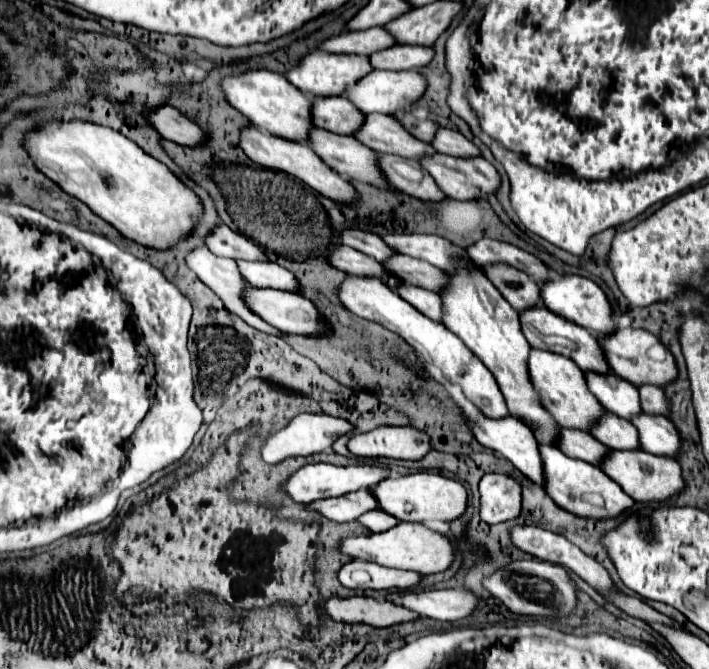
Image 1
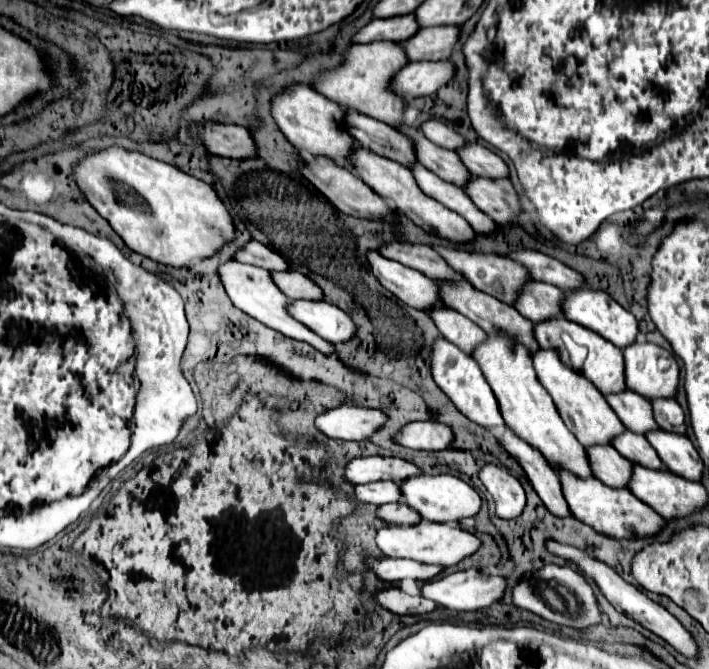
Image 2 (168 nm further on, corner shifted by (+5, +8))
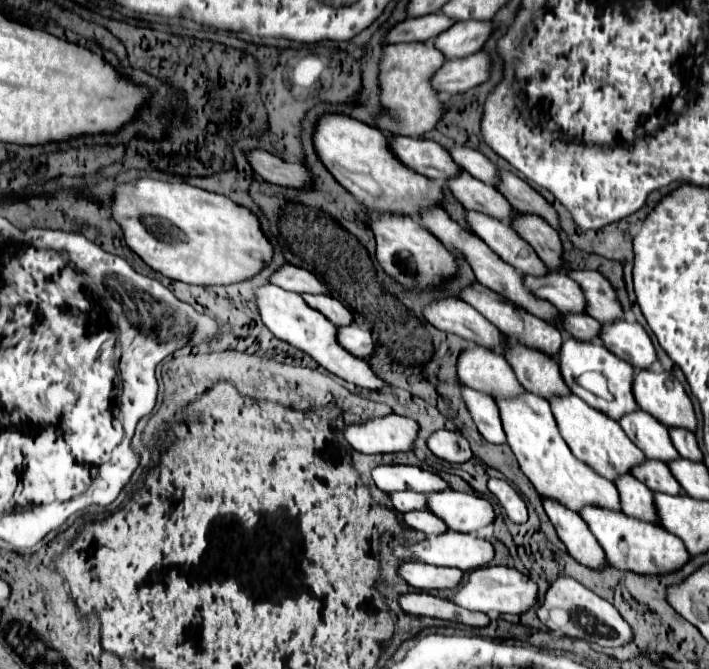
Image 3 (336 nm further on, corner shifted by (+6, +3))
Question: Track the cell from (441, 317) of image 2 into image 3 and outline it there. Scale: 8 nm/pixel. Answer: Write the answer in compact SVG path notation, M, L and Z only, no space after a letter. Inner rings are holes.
M470 343L470 347L462 349L456 369L460 381L488 395L518 395L524 391L506 359L478 343Z

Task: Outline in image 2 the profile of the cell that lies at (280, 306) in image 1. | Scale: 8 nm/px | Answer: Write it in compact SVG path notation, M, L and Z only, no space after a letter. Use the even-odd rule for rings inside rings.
M293 300L289 312L315 334L333 344L343 344L345 340L353 338L353 332L357 332L357 326L353 320L349 320L349 314L329 302Z

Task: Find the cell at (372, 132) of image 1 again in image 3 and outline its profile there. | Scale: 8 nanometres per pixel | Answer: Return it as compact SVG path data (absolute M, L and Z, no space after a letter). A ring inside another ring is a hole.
M468 171L456 173L448 181L448 189L464 205L464 209L476 209L500 221L508 221L508 213L512 213L512 205L492 185L478 181Z

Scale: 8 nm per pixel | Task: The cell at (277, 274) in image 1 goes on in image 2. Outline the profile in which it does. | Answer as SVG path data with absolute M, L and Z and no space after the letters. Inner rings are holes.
M295 270L273 272L273 280L281 288L281 292L285 292L293 300L323 300L321 288L317 288L313 280Z

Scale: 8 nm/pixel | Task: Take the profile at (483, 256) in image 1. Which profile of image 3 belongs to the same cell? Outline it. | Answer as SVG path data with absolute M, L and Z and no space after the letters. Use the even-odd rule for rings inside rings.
M568 271L566 275L572 277L572 281L576 281L584 291L586 313L590 317L594 317L600 323L624 317L612 285L598 271Z

